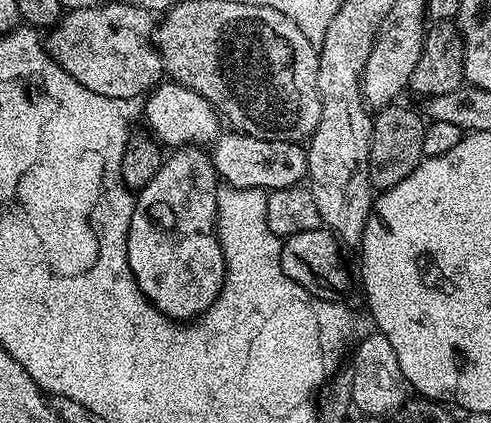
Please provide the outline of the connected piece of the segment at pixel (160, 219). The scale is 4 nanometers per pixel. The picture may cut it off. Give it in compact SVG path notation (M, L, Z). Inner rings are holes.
M200 147L177 148L167 154L158 175L154 175L154 179L139 190L132 207L128 232L130 269L146 299L157 311L177 323L188 323L203 317L204 312L220 297L220 288L224 285L224 252L216 234L217 192L218 174L211 156Z

